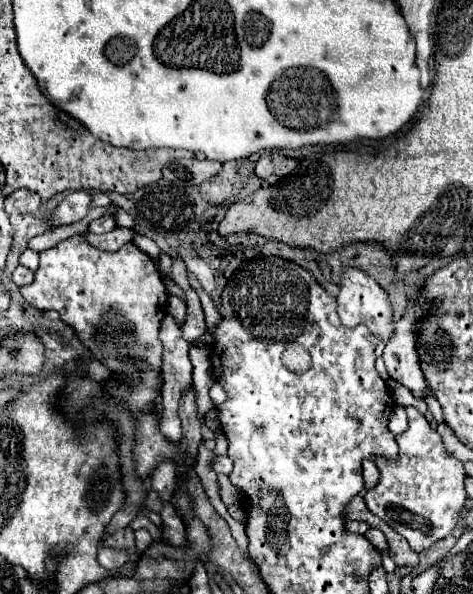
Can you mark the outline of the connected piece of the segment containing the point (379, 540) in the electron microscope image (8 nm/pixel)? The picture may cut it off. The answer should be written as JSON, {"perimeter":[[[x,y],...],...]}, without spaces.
{"perimeter":[[[369,529],[369,531],[365,533],[365,537],[367,537],[379,551],[389,551],[389,549],[387,549],[387,541],[385,541],[385,537],[383,537],[383,533],[381,533],[379,529]]]}

